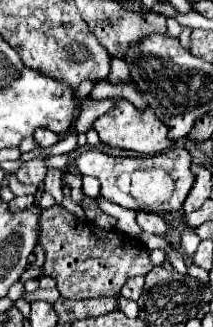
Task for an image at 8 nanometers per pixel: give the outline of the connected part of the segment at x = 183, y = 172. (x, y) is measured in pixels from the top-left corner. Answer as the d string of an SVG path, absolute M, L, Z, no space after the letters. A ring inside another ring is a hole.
M172 147L154 157L110 157L96 149L88 149L76 159L76 163L82 175L96 177L102 183L102 195L108 201L132 211L178 211L194 185L194 173L190 171L192 155L180 147Z

